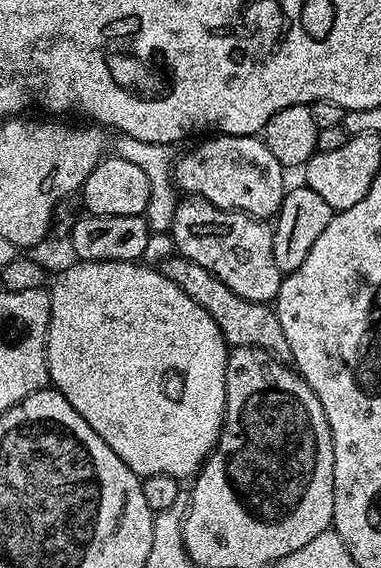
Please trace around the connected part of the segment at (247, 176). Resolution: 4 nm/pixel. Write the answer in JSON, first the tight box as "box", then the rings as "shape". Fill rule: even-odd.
{"box":[174,134,286,219],"shape":[[[251,134],[208,136],[201,146],[188,150],[174,162],[174,182],[188,196],[205,198],[223,210],[237,210],[252,218],[275,219],[286,193],[286,167],[274,160],[274,152]]]}

